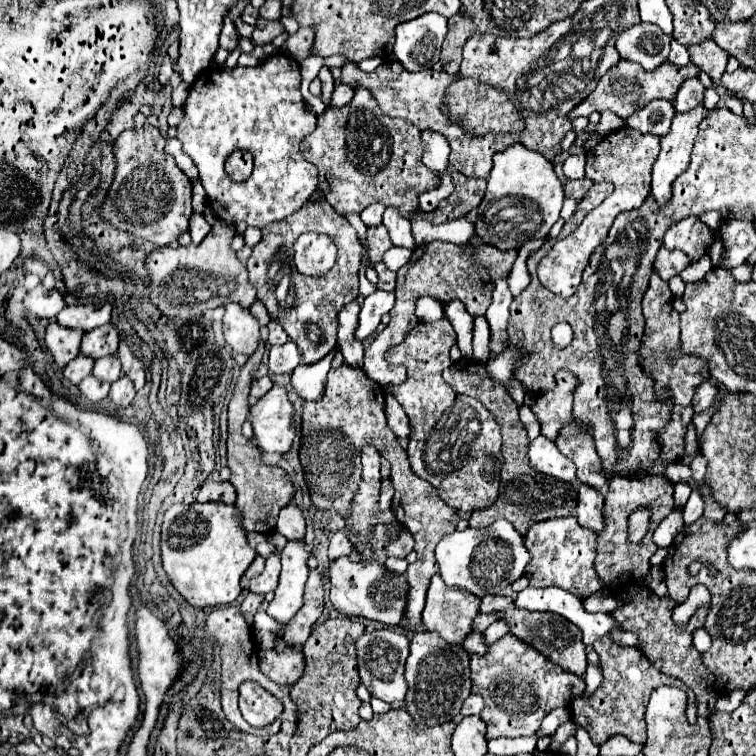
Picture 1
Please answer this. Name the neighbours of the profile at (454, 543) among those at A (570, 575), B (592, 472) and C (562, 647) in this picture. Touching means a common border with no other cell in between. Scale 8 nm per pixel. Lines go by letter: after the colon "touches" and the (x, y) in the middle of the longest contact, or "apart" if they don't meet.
A: touches (529, 553)
B: apart
C: touches (491, 594)

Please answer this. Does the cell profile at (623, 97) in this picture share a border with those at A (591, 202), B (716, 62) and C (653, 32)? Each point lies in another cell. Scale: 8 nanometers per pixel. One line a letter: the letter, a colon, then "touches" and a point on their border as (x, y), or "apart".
A: apart
B: touches (696, 65)
C: touches (642, 65)

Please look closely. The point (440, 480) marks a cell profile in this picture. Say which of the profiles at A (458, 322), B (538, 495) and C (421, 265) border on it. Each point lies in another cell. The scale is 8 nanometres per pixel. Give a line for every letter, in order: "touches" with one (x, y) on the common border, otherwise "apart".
A: touches (452, 328)
B: touches (497, 425)
C: touches (399, 364)

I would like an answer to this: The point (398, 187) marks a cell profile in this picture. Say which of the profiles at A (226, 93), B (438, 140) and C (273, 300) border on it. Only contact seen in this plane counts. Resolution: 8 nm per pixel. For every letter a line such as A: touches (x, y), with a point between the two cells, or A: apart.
A: touches (306, 159)
B: touches (423, 161)
C: touches (333, 208)

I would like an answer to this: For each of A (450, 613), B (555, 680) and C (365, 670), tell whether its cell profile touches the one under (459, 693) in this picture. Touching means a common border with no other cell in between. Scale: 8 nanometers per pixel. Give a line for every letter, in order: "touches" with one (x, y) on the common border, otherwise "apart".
A: touches (443, 638)
B: touches (468, 674)
C: touches (403, 672)

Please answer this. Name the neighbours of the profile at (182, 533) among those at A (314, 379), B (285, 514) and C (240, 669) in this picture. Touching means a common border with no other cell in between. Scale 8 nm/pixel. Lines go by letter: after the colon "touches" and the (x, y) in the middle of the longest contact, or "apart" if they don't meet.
A: apart
B: apart
C: touches (223, 605)

